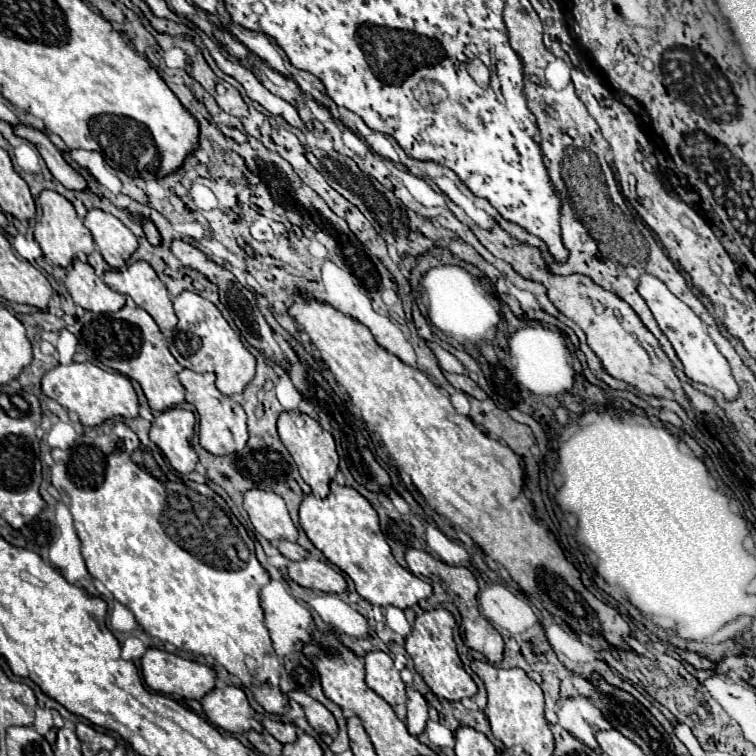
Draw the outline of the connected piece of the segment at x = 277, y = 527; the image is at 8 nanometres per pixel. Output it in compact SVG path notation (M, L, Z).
M250 489L244 495L244 509L254 529L270 543L276 543L282 539L294 543L298 539L298 529L290 519L286 503L276 493Z

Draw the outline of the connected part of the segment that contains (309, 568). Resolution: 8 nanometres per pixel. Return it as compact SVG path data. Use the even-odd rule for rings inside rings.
M306 557L302 561L292 561L288 567L288 575L298 585L322 593L344 593L348 587L346 579L338 571L334 571L324 561L312 557Z

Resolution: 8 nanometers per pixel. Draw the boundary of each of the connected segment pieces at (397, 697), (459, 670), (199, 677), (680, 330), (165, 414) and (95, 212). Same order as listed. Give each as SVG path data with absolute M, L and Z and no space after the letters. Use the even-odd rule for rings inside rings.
M372 651L366 655L366 683L390 703L398 719L406 721L406 685L388 653Z
M446 609L424 611L416 617L412 633L406 637L406 651L412 657L416 671L424 677L426 685L432 689L436 697L448 699L448 701L460 701L464 697L474 697L478 691L474 679L464 671L464 665L458 657L456 643L452 637L454 625L456 625L454 615Z
M148 649L144 653L144 657L142 657L142 675L144 675L150 689L154 689L158 693L180 697L180 699L198 699L200 701L216 685L216 671L212 667L182 659L174 653L162 651L162 649Z
M644 273L640 277L640 281L638 281L638 293L644 297L644 301L646 301L648 309L652 311L658 327L662 329L662 333L672 343L678 359L684 365L686 377L690 381L704 383L708 387L720 389L726 399L734 399L738 395L738 385L736 385L736 381L734 381L734 377L730 373L730 365L724 359L724 355L716 349L714 341L710 339L710 335L706 331L706 325L694 315L694 311L688 305L684 305L676 295L672 295L668 291L668 287L658 277L652 277L648 273Z
M172 407L158 413L150 429L150 441L154 441L162 449L162 453L178 473L190 473L198 463L198 455L190 445L194 423L196 417L192 411Z
M90 209L84 217L84 225L94 235L94 241L104 261L114 269L122 269L126 261L132 257L132 253L138 249L134 233L110 213L104 213L100 209Z

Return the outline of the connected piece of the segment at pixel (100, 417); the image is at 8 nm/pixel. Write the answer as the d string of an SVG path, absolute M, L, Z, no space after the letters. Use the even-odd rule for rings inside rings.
M76 363L70 365L58 365L50 369L42 377L42 391L56 399L64 409L78 413L82 425L100 425L106 419L112 417L124 417L134 419L138 417L138 395L130 383L128 377L116 371L104 371L92 363Z

